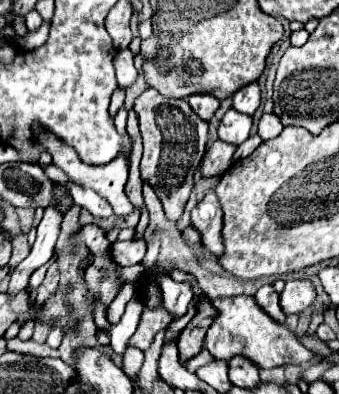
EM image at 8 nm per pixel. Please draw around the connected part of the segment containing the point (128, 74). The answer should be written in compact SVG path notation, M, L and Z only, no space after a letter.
M130 48L116 54L114 68L116 68L116 78L118 78L118 88L122 90L132 86L140 76L140 72L134 68L134 54L130 52Z

